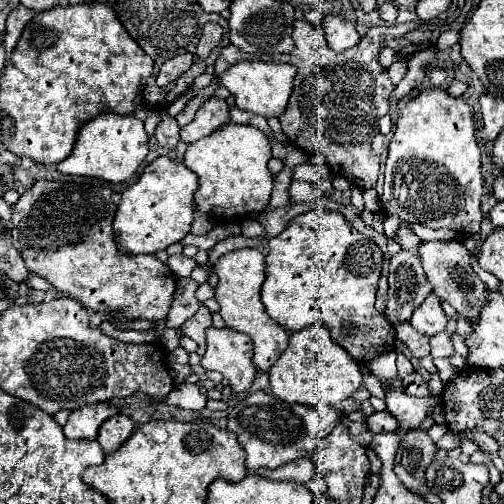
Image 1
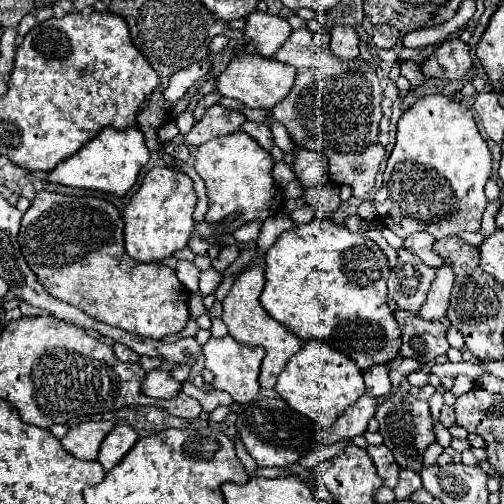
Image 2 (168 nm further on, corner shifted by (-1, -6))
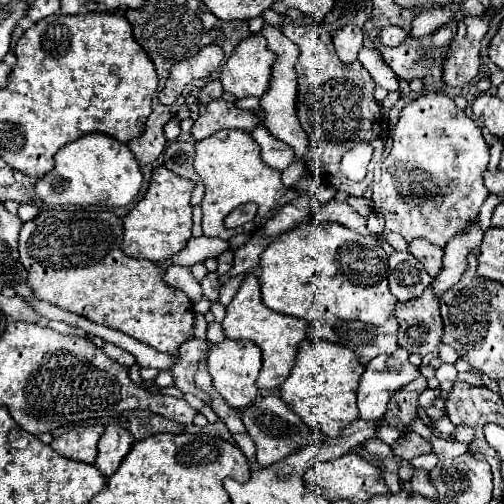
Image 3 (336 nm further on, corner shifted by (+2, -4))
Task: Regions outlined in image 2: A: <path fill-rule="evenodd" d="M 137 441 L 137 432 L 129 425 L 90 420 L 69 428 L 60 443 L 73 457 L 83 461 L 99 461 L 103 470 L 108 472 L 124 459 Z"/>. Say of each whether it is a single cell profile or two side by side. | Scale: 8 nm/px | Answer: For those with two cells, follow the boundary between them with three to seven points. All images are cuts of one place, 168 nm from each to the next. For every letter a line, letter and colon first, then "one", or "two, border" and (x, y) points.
A: two, border (115, 425), (100, 443), (96, 460)

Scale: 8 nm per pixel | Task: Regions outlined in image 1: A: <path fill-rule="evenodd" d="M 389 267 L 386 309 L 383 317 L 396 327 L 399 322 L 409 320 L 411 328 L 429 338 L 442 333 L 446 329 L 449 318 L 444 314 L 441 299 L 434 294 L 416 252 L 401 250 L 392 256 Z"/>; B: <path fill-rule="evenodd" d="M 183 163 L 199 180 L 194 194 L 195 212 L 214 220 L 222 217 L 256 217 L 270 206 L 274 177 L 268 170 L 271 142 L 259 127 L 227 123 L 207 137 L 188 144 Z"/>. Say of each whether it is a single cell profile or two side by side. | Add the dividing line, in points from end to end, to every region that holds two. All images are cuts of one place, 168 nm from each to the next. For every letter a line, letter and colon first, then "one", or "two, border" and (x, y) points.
A: two, border (432, 292), (412, 312), (410, 319)
B: one

